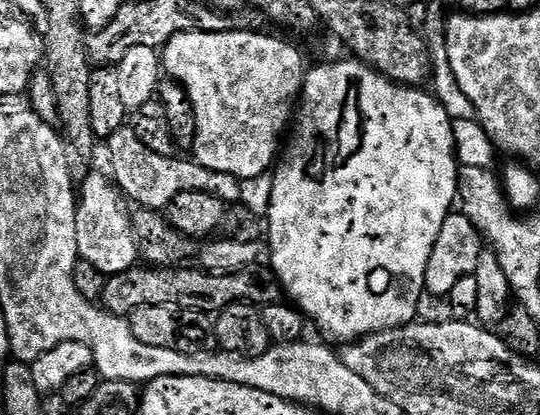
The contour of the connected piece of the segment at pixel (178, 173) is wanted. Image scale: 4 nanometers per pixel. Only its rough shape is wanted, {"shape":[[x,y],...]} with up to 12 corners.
{"shape":[[130,125],[107,140],[129,200],[162,211],[182,192],[239,204],[243,182],[151,152]]}

